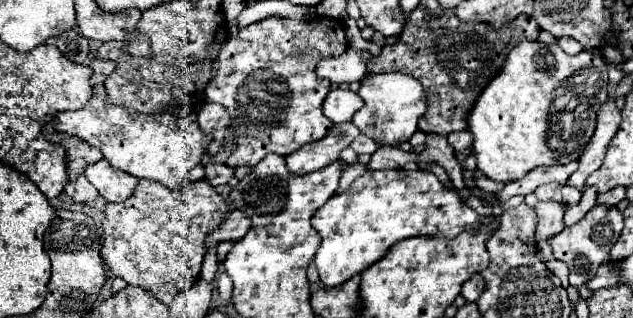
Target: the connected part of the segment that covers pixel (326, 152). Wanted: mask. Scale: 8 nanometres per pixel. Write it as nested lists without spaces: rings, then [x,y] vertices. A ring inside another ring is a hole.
[[[353,123],[333,125],[331,131],[323,139],[313,141],[313,143],[287,155],[289,171],[297,173],[297,175],[305,175],[305,173],[319,171],[319,169],[327,167],[329,163],[339,159],[339,153],[345,147],[349,147],[359,133],[361,131]]]

